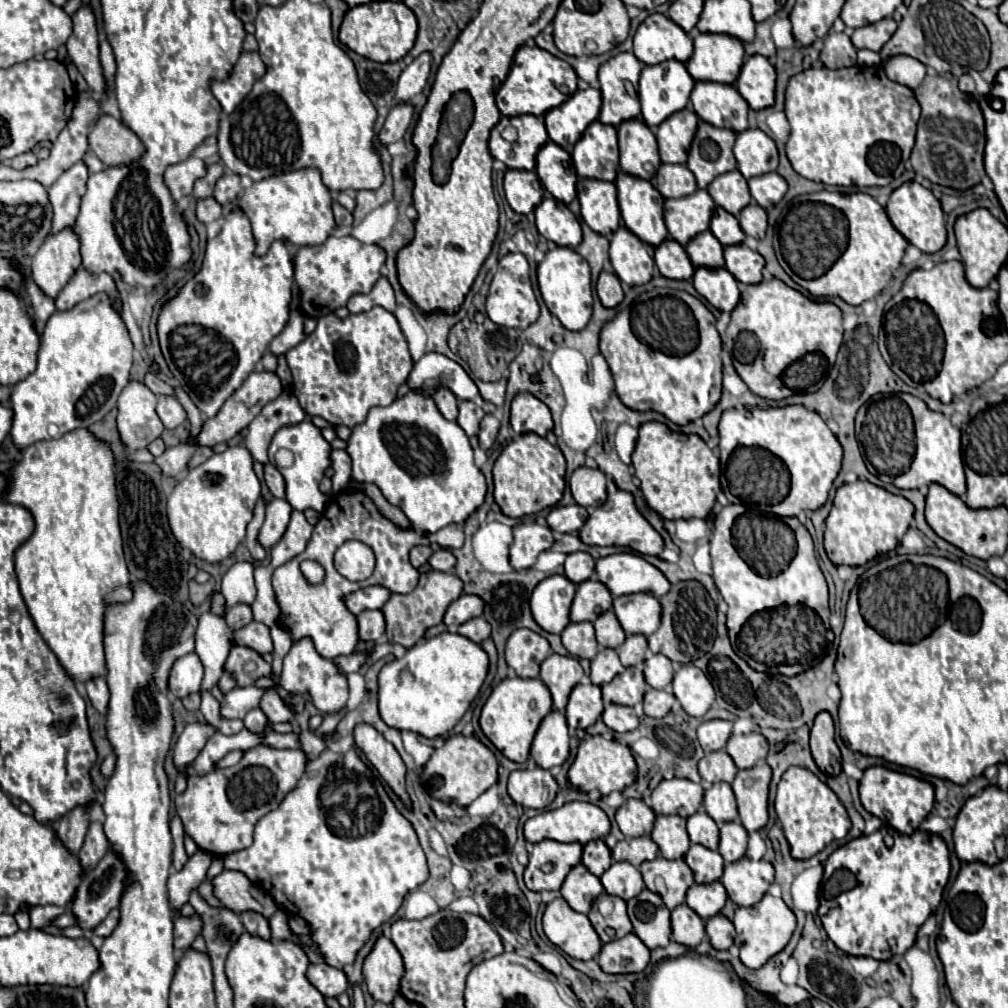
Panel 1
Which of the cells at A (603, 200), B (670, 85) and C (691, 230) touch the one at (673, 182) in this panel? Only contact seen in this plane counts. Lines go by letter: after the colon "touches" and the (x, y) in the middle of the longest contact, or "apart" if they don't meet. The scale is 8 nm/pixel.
A: apart
B: apart
C: touches (682, 196)

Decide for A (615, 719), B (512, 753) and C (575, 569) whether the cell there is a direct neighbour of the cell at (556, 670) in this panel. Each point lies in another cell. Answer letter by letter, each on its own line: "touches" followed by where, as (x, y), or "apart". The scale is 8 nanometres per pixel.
A: apart
B: touches (548, 691)
C: apart

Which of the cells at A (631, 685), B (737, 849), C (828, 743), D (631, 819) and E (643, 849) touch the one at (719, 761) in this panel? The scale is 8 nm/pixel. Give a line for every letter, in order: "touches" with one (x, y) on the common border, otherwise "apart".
A: apart
B: apart
C: apart
D: apart
E: apart

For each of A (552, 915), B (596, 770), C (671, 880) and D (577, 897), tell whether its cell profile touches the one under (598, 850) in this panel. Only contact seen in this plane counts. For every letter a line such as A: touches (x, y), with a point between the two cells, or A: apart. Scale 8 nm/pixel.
A: apart
B: apart
C: apart
D: touches (589, 870)

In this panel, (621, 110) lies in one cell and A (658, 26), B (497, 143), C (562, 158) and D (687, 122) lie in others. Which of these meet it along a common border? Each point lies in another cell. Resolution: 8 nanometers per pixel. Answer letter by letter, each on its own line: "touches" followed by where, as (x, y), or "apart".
A: touches (638, 58)
B: apart
C: apart
D: apart

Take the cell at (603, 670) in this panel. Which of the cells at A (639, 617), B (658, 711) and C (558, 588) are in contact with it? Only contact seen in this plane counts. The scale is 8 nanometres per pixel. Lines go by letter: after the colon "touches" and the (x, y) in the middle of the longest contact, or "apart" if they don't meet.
A: apart
B: apart
C: apart

